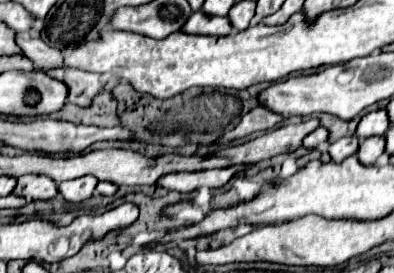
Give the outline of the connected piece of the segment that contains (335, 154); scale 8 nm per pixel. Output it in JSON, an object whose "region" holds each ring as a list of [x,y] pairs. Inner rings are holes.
{"region":[[[342,137],[342,139],[338,139],[338,141],[334,141],[332,145],[330,145],[330,149],[328,149],[328,153],[332,155],[332,159],[334,161],[344,161],[346,157],[350,157],[350,155],[354,155],[356,151],[358,151],[358,147],[360,147],[360,141],[358,141],[358,137]]]}

